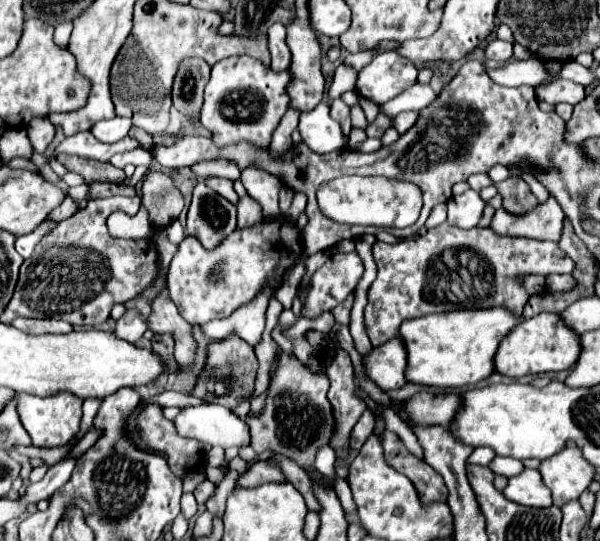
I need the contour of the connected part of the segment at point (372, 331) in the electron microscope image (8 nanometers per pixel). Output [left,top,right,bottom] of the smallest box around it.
[365,222,575,346]

